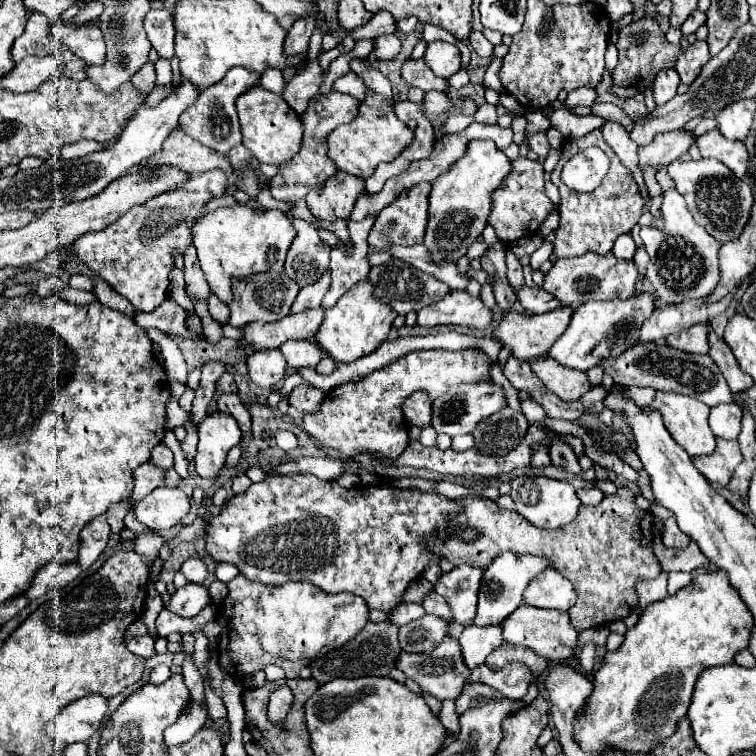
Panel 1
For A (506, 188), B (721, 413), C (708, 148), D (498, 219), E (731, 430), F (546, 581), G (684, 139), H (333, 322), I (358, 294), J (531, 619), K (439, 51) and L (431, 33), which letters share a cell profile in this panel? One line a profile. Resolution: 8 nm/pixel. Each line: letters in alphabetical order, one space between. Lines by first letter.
A D
B E
C
F
G
H I
J
K
L

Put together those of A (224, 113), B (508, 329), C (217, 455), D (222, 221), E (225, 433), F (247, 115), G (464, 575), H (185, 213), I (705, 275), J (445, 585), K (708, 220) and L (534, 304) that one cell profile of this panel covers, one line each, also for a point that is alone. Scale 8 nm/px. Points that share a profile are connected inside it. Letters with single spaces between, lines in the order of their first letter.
A
B
C E
D
F
G J
H
I
K
L

